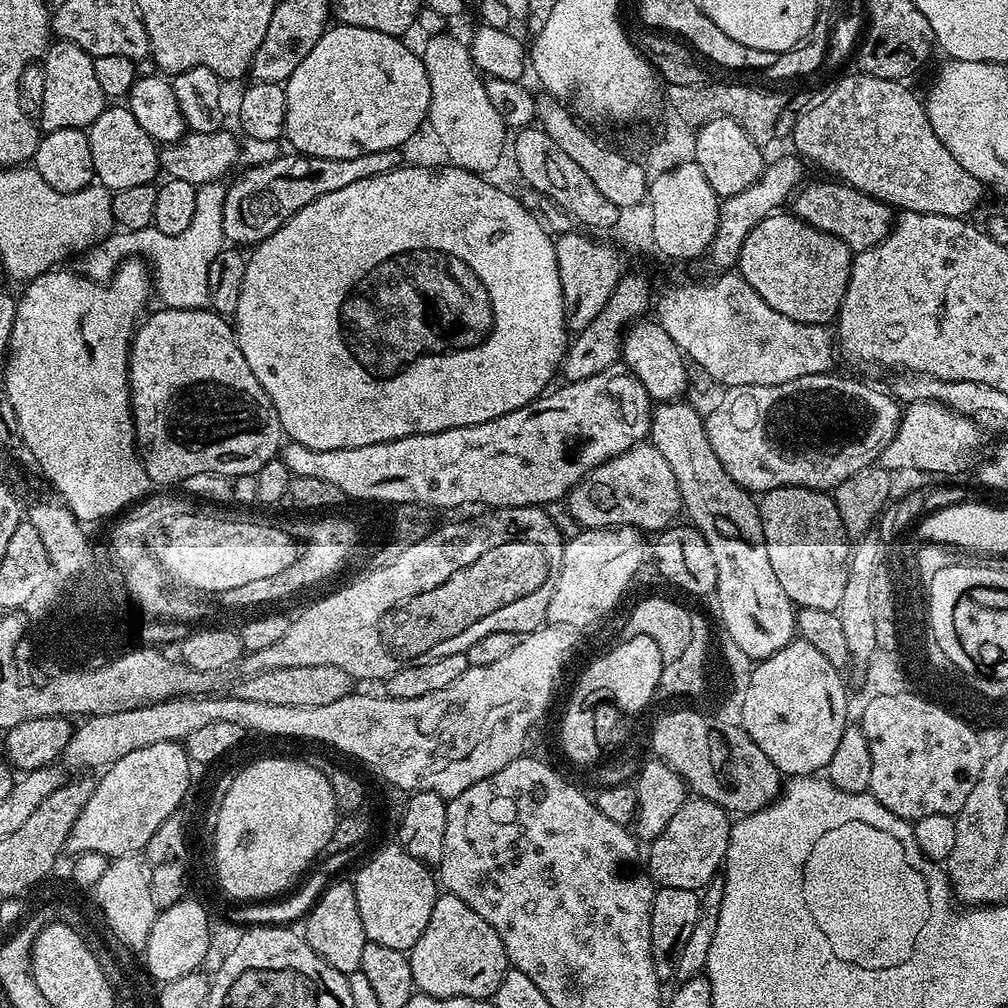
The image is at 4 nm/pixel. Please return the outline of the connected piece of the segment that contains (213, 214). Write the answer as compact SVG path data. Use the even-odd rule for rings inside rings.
M223 183L201 184L197 187L198 202L194 206L194 218L190 221L190 226L182 230L182 234L162 234L157 228L143 228L133 232L123 230L113 231L111 236L107 236L101 244L95 244L83 253L79 271L87 276L89 280L99 280L101 282L111 281L116 275L117 268L121 263L129 258L140 257L146 261L151 275L154 277L154 292L160 295L159 303L165 308L208 308L210 298L210 262L218 258L221 248L225 247L224 227L222 218L224 217L224 194L226 188Z

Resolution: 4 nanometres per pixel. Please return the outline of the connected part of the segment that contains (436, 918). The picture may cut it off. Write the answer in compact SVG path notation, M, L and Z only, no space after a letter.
M452 892L437 895L430 922L426 922L426 930L422 930L422 938L412 947L408 961L416 988L434 998L495 997L498 982L502 982L510 967L502 938L498 938L494 926Z

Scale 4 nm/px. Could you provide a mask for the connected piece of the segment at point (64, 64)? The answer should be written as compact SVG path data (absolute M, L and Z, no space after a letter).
M57 39L49 43L48 50L42 57L43 64L44 89L40 92L39 127L44 132L71 128L87 130L94 118L98 118L98 114L102 114L106 107L102 86L98 86L98 78L94 75L94 57L86 54L82 46L74 46L74 42Z

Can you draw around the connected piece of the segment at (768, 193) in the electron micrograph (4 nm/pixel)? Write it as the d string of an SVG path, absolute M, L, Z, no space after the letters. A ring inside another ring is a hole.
M795 155L792 156L780 156L773 164L771 161L760 177L750 186L746 186L746 190L733 196L723 197L719 201L717 229L714 230L713 238L706 251L709 266L716 268L712 270L735 269L740 259L742 242L746 242L746 234L750 234L750 230L754 226L758 226L758 222L762 222L762 218L771 216L773 212L777 211L783 205L780 203L784 199L787 201L801 187L802 181L805 179L805 177L803 178L805 165Z

